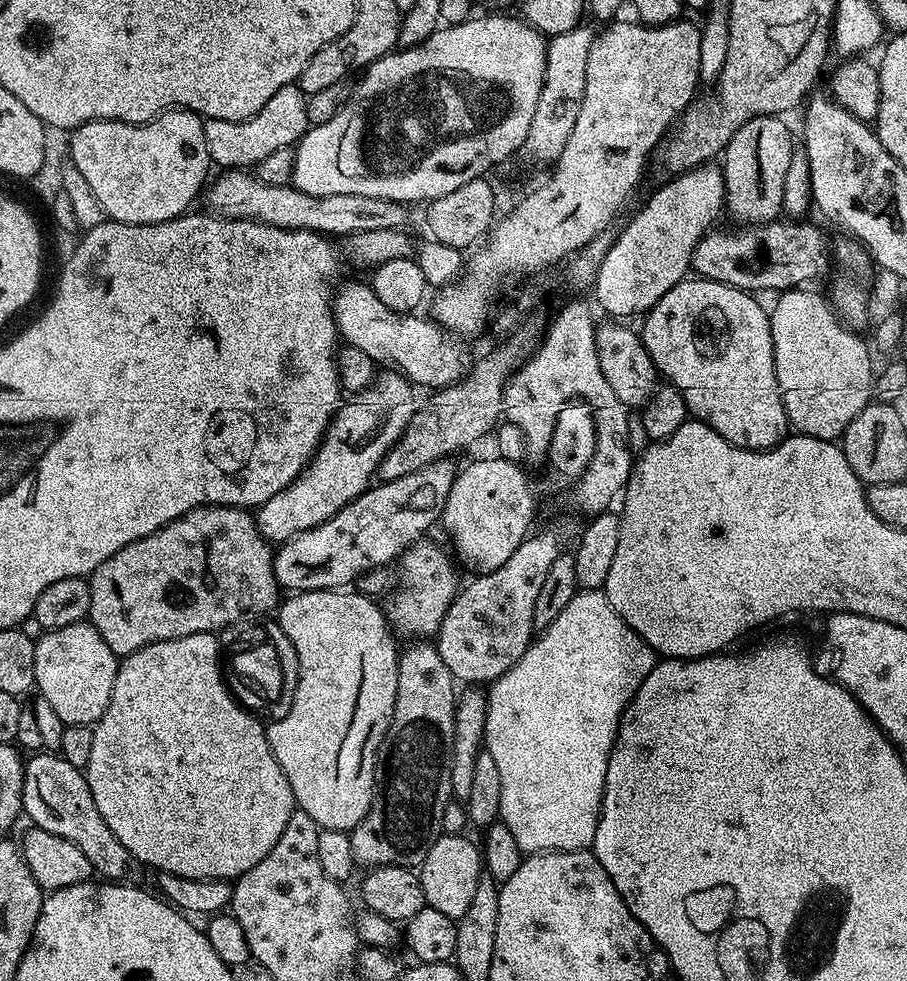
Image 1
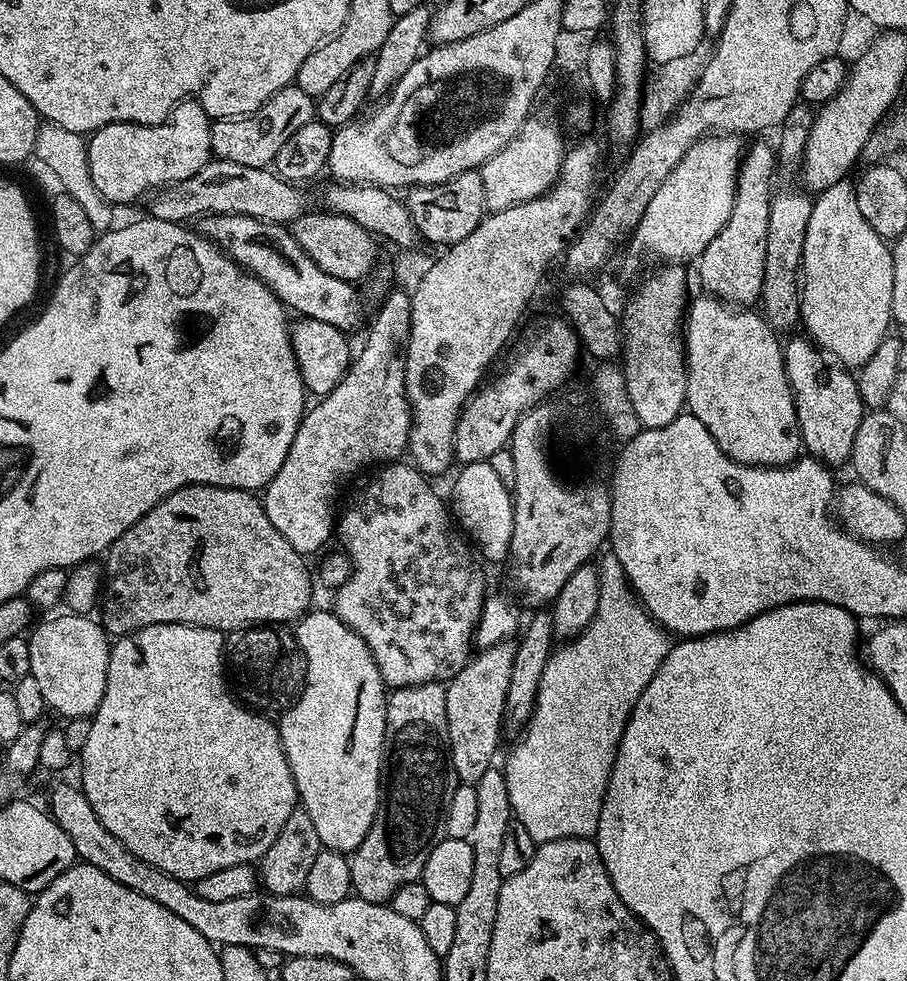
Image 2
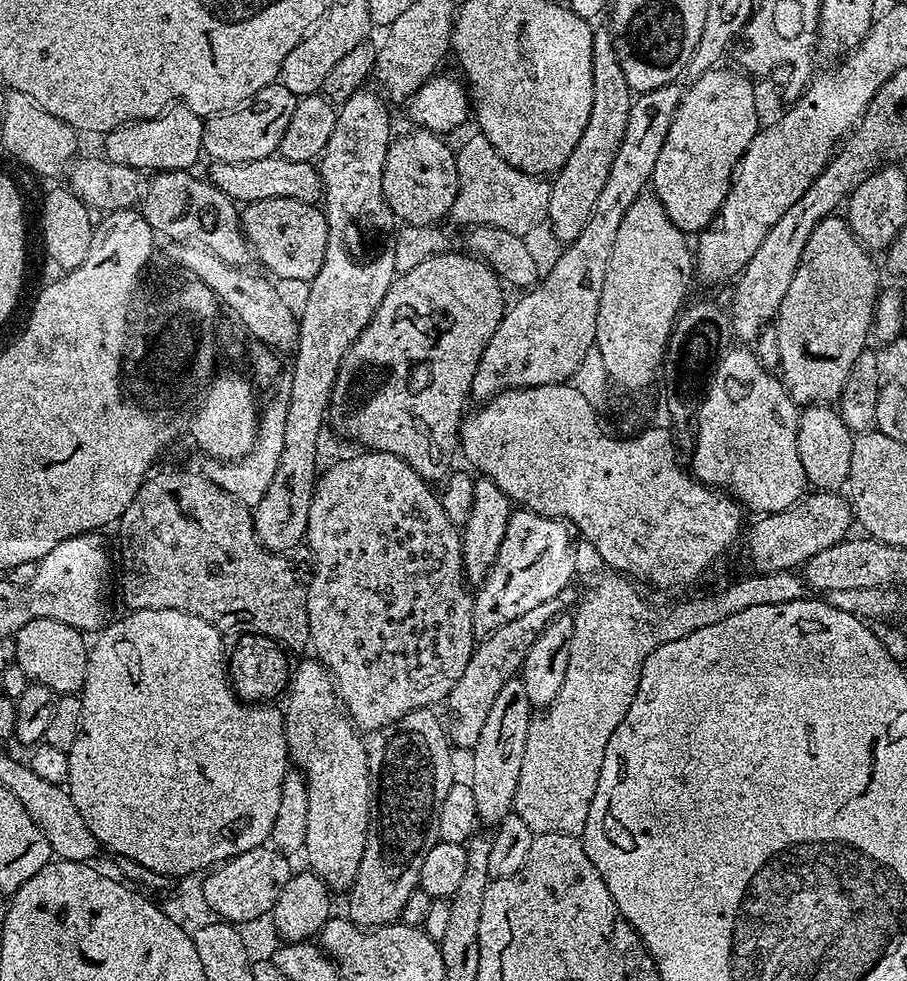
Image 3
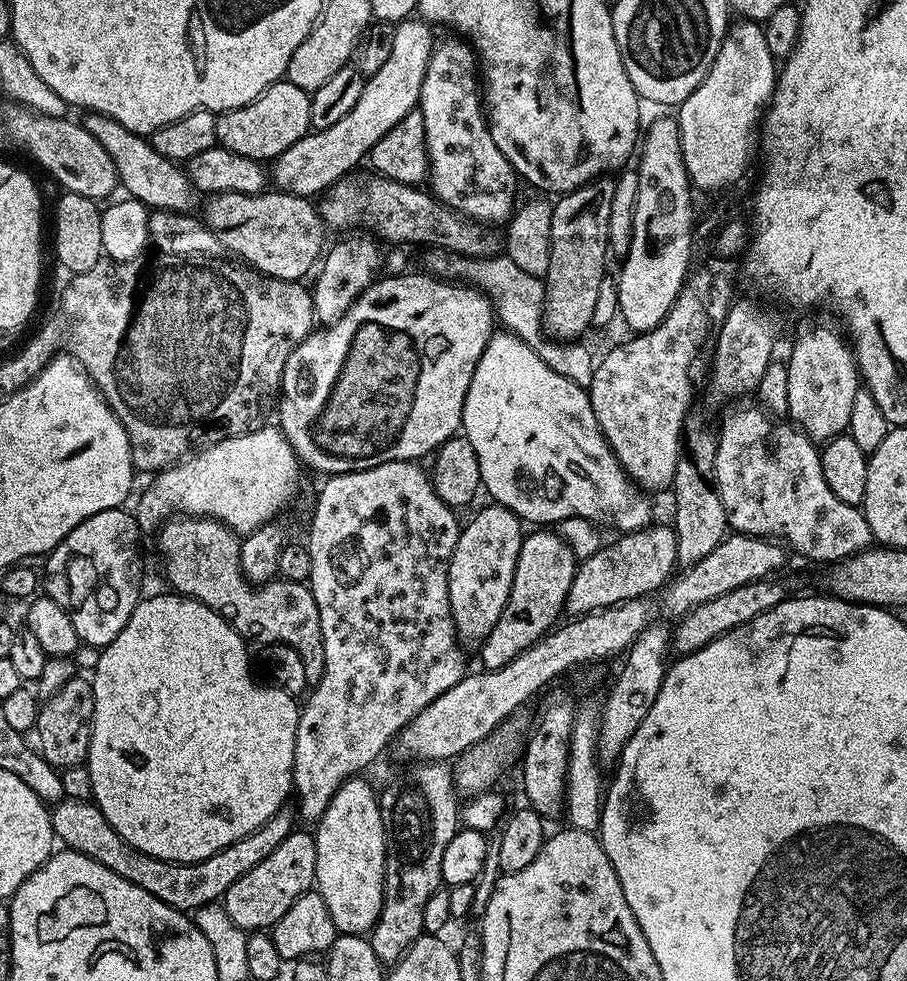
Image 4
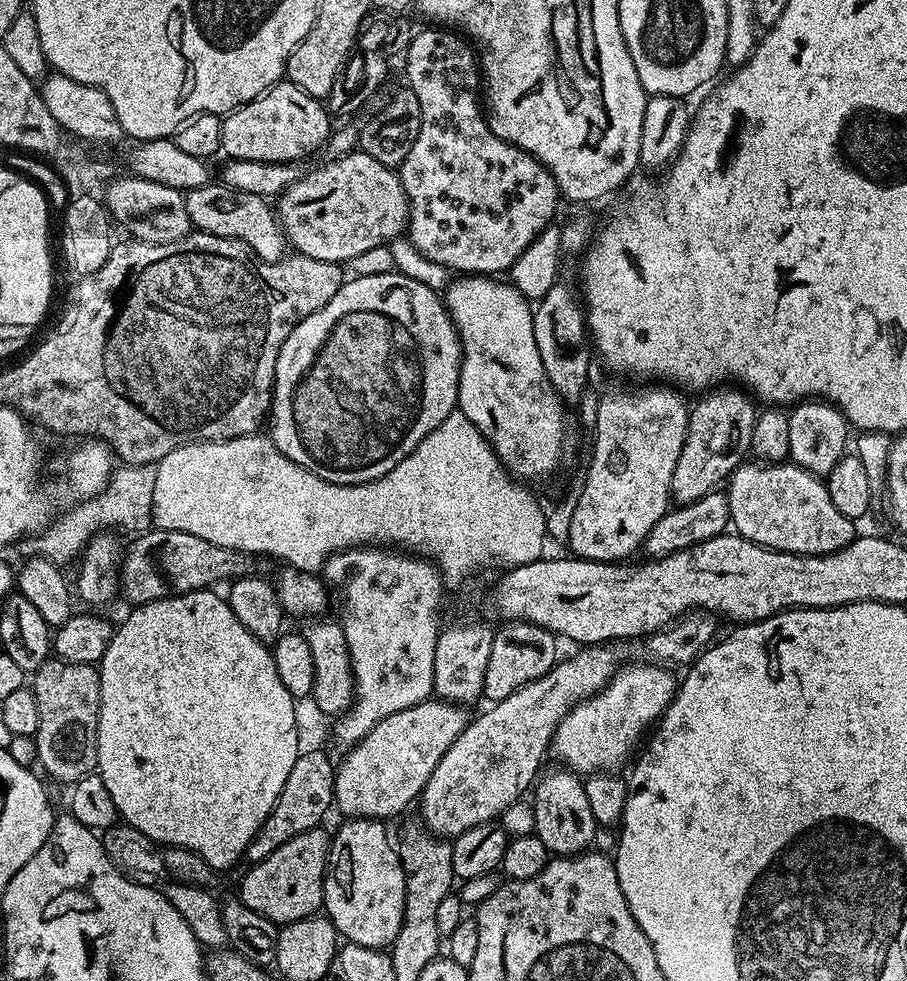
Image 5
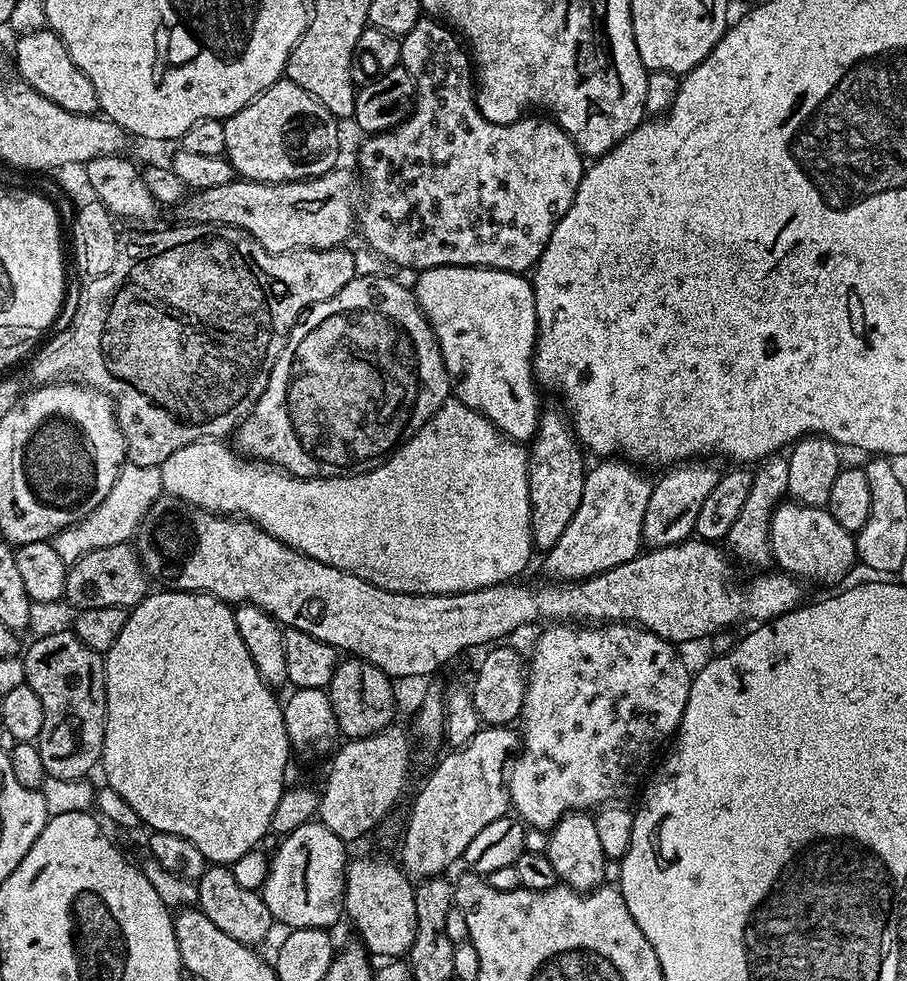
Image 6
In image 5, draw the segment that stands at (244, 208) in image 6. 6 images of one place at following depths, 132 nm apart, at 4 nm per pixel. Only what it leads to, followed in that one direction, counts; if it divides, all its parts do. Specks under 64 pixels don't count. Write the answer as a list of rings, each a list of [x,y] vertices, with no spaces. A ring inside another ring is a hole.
[[[359,150],[325,161],[321,168],[316,168],[313,172],[305,171],[274,204],[287,243],[291,247],[293,244],[296,247],[293,249],[299,255],[343,265],[344,260],[356,260],[375,248],[383,249],[397,237],[405,235],[408,227],[408,199],[399,175],[393,169],[382,166],[378,158],[370,158],[370,154]]]

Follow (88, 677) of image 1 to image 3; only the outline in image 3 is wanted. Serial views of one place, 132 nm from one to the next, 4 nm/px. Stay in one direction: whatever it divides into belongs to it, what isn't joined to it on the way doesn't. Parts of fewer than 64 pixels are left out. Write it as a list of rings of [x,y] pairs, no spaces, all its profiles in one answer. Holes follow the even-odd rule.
[[[42,618],[22,626],[14,639],[17,644],[15,663],[27,670],[35,683],[46,684],[61,694],[76,694],[83,689],[90,657],[90,644],[84,641],[84,632],[65,622]]]

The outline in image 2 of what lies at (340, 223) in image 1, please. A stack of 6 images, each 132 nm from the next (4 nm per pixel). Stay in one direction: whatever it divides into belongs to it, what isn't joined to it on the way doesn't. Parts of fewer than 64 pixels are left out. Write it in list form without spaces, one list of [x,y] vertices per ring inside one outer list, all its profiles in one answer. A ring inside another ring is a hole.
[[[213,158],[190,179],[159,189],[151,197],[153,200],[150,216],[154,220],[184,224],[195,221],[201,216],[210,216],[213,212],[246,214],[250,218],[258,218],[271,224],[288,226],[310,208],[300,188],[303,187],[297,186],[291,180],[283,180],[276,175],[275,171],[268,168],[238,166],[238,162],[226,162]]]

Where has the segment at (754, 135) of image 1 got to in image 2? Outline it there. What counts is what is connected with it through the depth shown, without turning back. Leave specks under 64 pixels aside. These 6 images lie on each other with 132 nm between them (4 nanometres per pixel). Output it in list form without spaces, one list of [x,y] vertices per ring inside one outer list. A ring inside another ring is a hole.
[[[756,144],[743,153],[740,172],[736,176],[736,193],[726,226],[714,234],[698,258],[700,284],[705,293],[733,306],[752,306],[761,299],[763,268],[766,266],[766,234],[769,225],[771,200],[774,193],[772,175],[778,169],[773,145]]]

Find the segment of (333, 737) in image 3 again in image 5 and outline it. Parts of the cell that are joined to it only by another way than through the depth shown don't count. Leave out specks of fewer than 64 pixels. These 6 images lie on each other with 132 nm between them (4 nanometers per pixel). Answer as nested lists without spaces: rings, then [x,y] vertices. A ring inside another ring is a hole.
[[[348,818],[343,823],[328,846],[323,911],[347,943],[387,949],[396,940],[406,906],[406,878],[400,853],[397,845],[388,841],[381,821]]]

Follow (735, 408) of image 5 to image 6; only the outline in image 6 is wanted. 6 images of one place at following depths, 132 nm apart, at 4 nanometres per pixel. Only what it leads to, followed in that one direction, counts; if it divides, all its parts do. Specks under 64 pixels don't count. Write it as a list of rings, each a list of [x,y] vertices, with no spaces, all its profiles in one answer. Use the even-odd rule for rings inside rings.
[[[708,460],[683,461],[669,467],[665,471],[667,473],[653,483],[642,524],[642,542],[645,547],[665,548],[680,544],[693,535],[698,511],[722,475],[721,469],[710,463]]]

